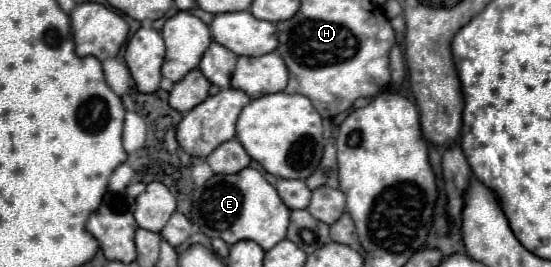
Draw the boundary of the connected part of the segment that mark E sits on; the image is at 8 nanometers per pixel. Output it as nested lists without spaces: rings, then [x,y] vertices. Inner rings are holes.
[[[242,169],[234,175],[214,175],[206,185],[194,189],[192,219],[208,237],[220,237],[234,245],[236,241],[256,241],[264,251],[286,239],[290,209],[280,201],[274,185],[258,169]]]

